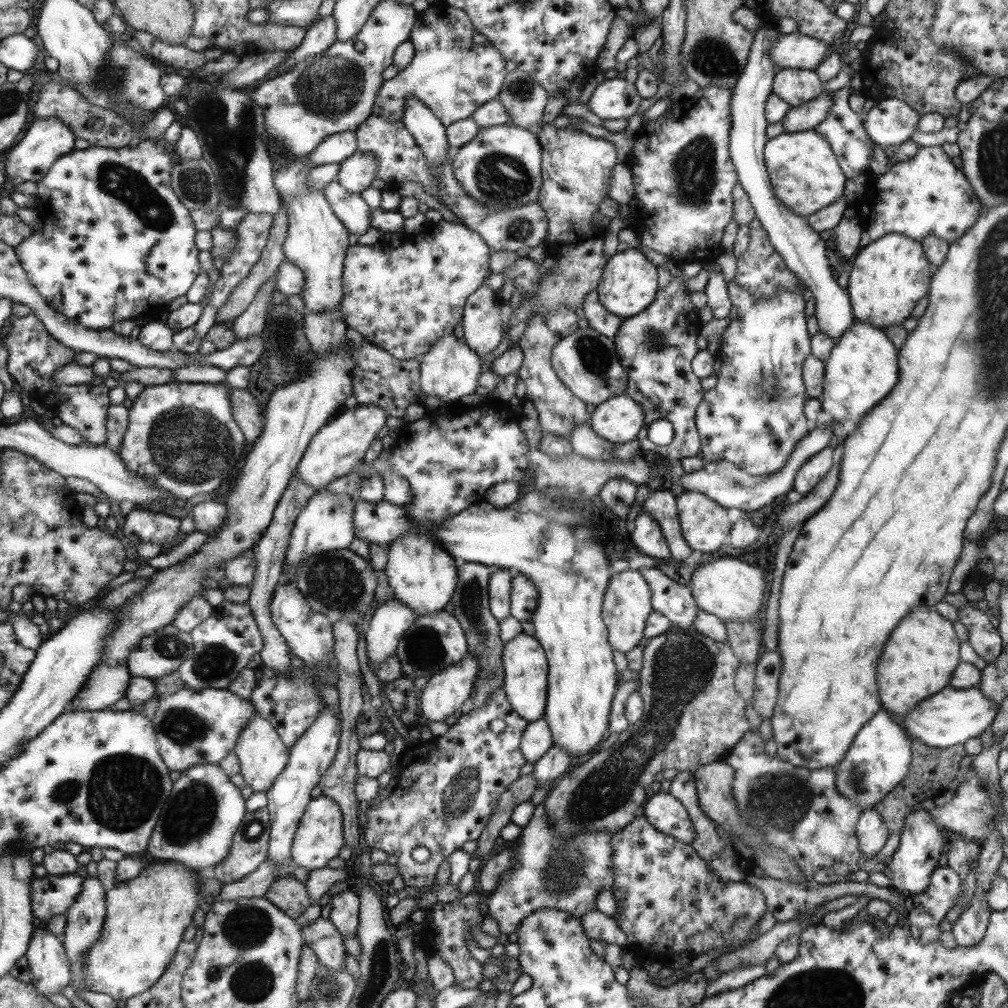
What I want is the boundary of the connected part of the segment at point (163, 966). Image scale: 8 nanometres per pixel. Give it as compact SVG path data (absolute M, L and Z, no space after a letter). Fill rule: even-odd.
M158 860L146 865L138 878L108 891L108 918L102 938L86 956L87 989L128 1000L155 985L174 961L186 926L193 924L199 882L198 873L187 865Z

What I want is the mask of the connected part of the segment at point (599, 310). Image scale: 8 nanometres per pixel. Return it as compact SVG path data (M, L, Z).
M591 290L582 307L590 327L608 338L613 339L616 336L623 319L604 308L604 305L599 301L598 293Z

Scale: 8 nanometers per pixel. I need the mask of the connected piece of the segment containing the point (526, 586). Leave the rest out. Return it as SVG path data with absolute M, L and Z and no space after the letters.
M513 573L511 588L511 615L516 620L531 621L539 601L539 590L531 580L520 573Z

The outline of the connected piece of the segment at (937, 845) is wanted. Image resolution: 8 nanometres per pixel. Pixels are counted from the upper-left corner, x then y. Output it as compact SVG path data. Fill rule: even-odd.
M912 809L905 816L905 824L901 829L901 837L898 848L895 850L889 860L886 861L890 872L900 872L900 879L892 878L890 888L898 890L898 893L904 896L914 896L922 894L930 884L932 874L938 867L938 858L944 850L944 840L941 829L936 826L929 810Z

